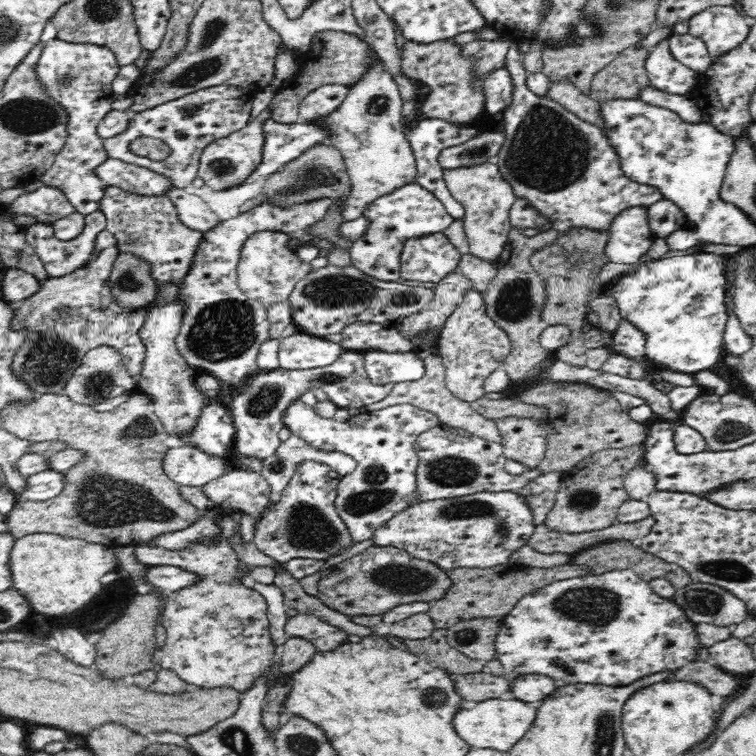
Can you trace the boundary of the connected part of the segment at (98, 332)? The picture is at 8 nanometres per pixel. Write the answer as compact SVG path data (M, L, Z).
M116 246L105 248L86 267L42 281L37 294L16 304L16 314L10 327L16 331L26 331L27 336L22 348L16 352L11 368L13 374L37 394L50 394L64 389L83 356L101 346L114 347L121 354L125 368L136 382L142 374L146 347L139 332L148 309L153 309L158 304L176 302L179 299L179 288L176 284L164 282L158 287L157 298L152 304L140 309L118 307L107 282L119 254Z

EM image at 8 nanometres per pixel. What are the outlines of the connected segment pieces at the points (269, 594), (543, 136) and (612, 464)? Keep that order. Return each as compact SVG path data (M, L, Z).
M247 577L244 579L244 582L265 598L267 602L267 617L270 623L268 628L270 637L272 637L274 645L280 646L280 644L284 644L286 642L286 629L284 629L284 626L288 618L288 615L286 615L288 608L282 589L278 588L274 583L265 585L253 579L249 580Z
M508 40L508 54L504 64L512 79L512 102L503 110L504 120L500 128L505 135L505 141L495 162L517 199L527 200L536 212L552 223L552 229L559 234L566 234L570 228L609 232L612 221L619 212L635 206L649 207L663 198L663 194L656 187L636 183L624 174L620 157L610 145L603 129L582 120L548 95L542 98L534 94L526 85L528 72L523 67L522 59L519 43Z
M640 443L626 448L609 448L601 455L580 461L570 472L562 474L554 507L544 523L550 529L568 534L592 532L614 525L618 509L630 499L624 488L624 477L642 461L643 456L644 444Z

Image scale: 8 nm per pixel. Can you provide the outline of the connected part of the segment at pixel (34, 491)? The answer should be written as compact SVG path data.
M44 470L26 477L26 488L22 494L17 495L17 500L50 500L64 490L64 475L61 472Z

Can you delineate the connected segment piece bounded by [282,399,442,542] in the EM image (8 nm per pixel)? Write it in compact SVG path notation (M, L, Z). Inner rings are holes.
M300 399L284 410L282 422L316 449L340 451L356 460L354 472L341 476L335 501L337 513L354 542L372 538L376 528L411 506L410 503L417 497L415 440L429 428L442 424L435 414L411 404L396 404L374 412L363 411L345 422L339 422L318 415Z

